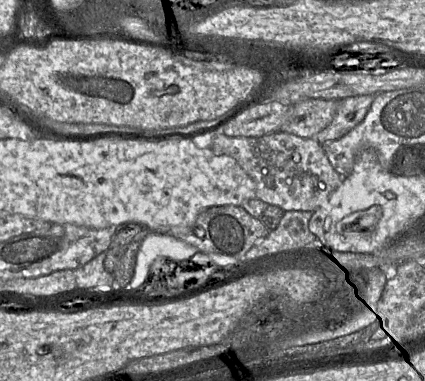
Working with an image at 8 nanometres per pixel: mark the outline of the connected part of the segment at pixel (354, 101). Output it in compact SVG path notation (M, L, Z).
M361 95L340 100L333 121L313 139L320 143L339 139L361 123L369 112L375 95Z

